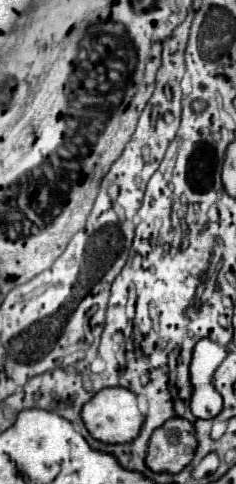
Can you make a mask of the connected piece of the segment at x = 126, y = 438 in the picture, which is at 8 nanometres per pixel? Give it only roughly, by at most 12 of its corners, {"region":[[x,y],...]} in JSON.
{"region":[[103,388],[83,406],[87,432],[103,444],[139,434],[143,414],[125,388]]}

